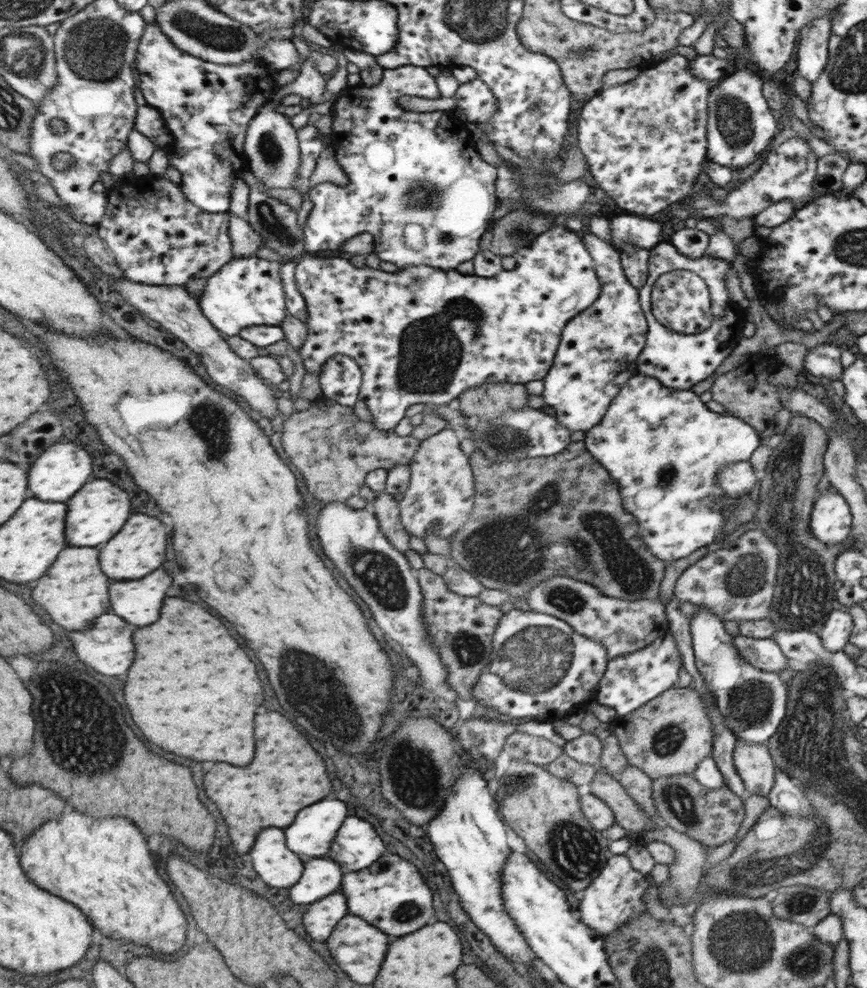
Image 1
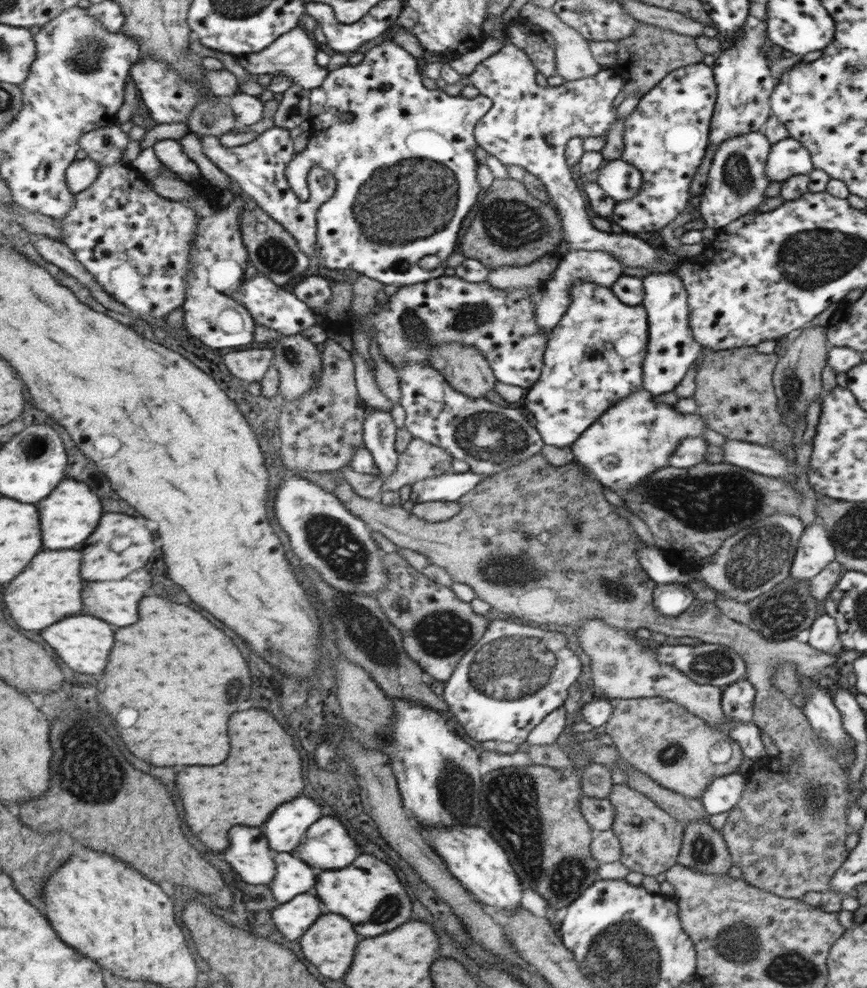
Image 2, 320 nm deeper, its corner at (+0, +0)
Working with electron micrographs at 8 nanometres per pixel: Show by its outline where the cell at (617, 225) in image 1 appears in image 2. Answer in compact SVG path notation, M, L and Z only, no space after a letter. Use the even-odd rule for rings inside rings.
M576 250L565 253L559 256L556 268L552 271L548 280L543 283L543 286L532 294L535 298L535 313L537 323L540 330L549 332L564 316L564 312L568 309L571 301L571 289L576 281L587 281L593 285L601 287L611 287L623 275L621 268L625 267L623 262L617 262L612 254L604 250L585 251Z

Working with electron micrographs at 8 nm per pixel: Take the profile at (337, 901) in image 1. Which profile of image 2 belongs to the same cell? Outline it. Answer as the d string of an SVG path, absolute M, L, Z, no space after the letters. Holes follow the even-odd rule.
M301 894L301 898L293 898L293 902L287 902L273 910L273 920L277 928L287 936L287 940L301 938L319 916L327 914L329 908L313 896L313 894Z

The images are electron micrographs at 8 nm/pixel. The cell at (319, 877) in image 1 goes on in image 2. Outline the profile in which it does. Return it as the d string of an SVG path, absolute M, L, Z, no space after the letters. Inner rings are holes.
M275 852L273 858L277 862L277 876L270 888L279 902L289 902L297 894L305 894L315 888L317 876L309 864L285 852Z

